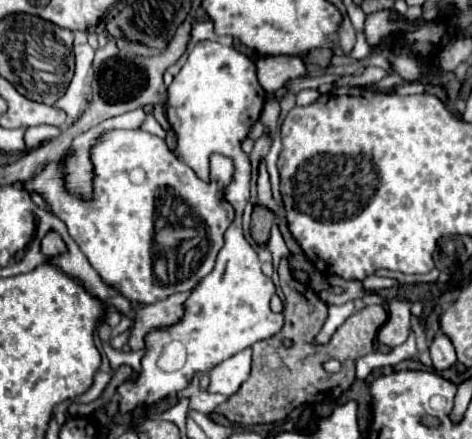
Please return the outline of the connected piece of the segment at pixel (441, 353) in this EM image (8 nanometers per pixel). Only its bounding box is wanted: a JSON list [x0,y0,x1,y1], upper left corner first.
[429,331,455,371]

